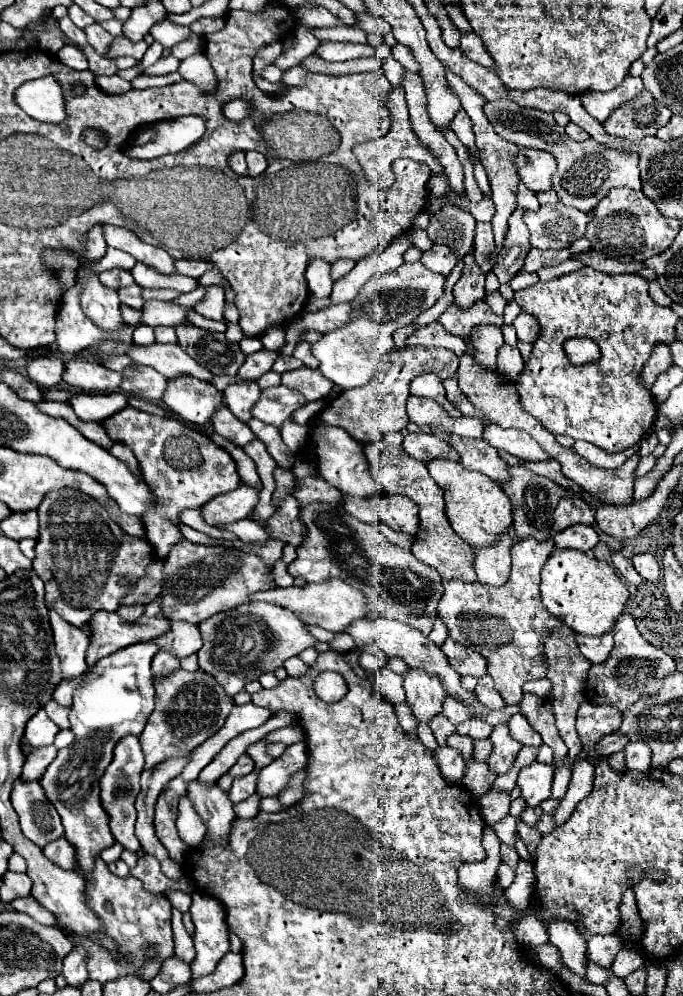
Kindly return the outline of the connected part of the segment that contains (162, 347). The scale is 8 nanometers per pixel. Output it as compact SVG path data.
M151 344L151 346L139 346L129 352L133 362L145 364L155 368L157 372L165 374L167 378L175 380L181 376L193 376L203 382L211 382L213 374L199 366L179 344Z

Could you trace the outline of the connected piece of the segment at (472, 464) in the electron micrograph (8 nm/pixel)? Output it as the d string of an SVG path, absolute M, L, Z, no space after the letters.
M451 436L449 444L461 454L461 464L467 470L477 470L497 484L507 482L509 478L509 464L497 454L493 446L487 446L487 442L481 440L469 440L469 438L459 438Z

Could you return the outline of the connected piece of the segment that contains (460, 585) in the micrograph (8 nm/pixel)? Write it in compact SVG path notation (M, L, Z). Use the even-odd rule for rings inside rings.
M527 538L511 546L511 576L503 586L491 588L475 582L465 584L461 580L443 580L443 598L437 606L439 616L445 620L449 638L473 648L487 658L487 672L495 682L495 690L507 704L517 704L523 696L523 684L529 680L545 678L547 662L543 654L543 638L561 622L545 610L539 598L539 572L553 552L551 538L537 542Z

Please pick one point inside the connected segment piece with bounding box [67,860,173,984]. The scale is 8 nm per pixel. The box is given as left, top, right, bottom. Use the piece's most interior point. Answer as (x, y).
(140, 923)

